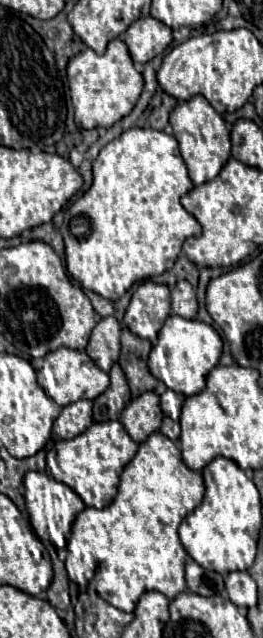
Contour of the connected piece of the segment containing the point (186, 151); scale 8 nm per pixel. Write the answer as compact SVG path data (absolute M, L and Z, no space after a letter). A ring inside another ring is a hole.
M196 95L190 101L180 103L170 113L170 125L174 129L174 137L180 145L180 153L188 167L192 183L202 185L214 179L214 175L218 175L218 171L222 171L222 167L226 165L226 159L230 159L230 133L226 129L224 119L212 109L212 105L202 95Z

